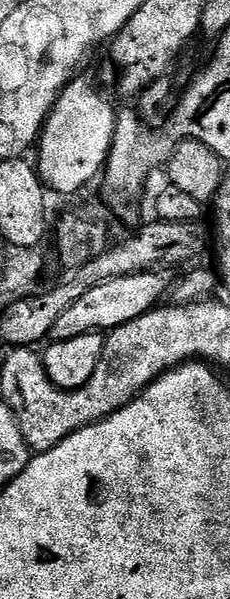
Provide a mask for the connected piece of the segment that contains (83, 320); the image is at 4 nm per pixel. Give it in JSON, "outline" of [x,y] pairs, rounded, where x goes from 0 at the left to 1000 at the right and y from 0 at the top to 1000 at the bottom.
{"outline":[[[704,451],[661,454],[596,454],[570,461],[526,461],[487,464],[470,471],[435,471],[435,477],[400,477],[348,504],[317,511],[296,511],[278,524],[243,536],[243,544],[226,544],[213,566],[222,569],[291,568],[330,564],[370,554],[457,556],[465,551],[491,551],[609,531],[657,514],[691,506],[704,492],[726,492],[730,467],[722,474],[726,456]]]}

